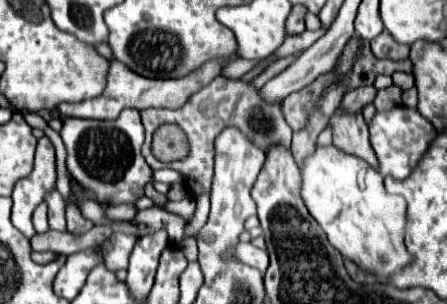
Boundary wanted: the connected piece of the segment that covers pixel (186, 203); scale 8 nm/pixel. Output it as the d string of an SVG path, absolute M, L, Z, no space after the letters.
M183 199L179 202L167 201L165 209L174 214L179 214L186 222L188 222L196 209L196 202L194 199Z

